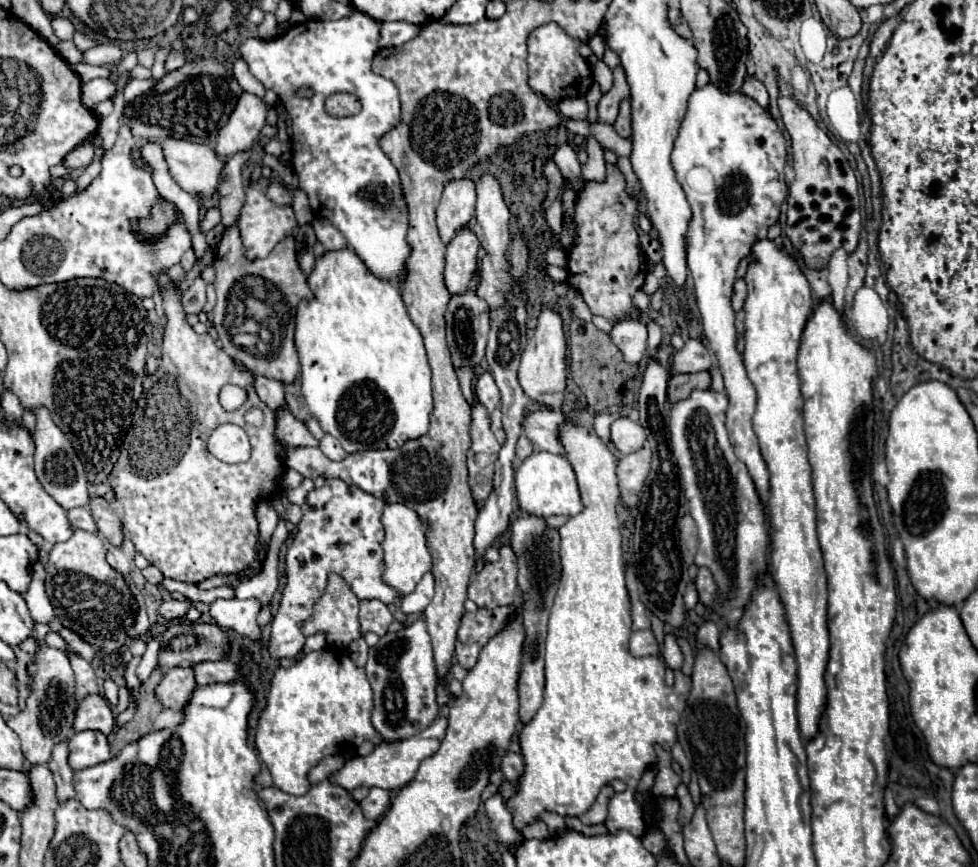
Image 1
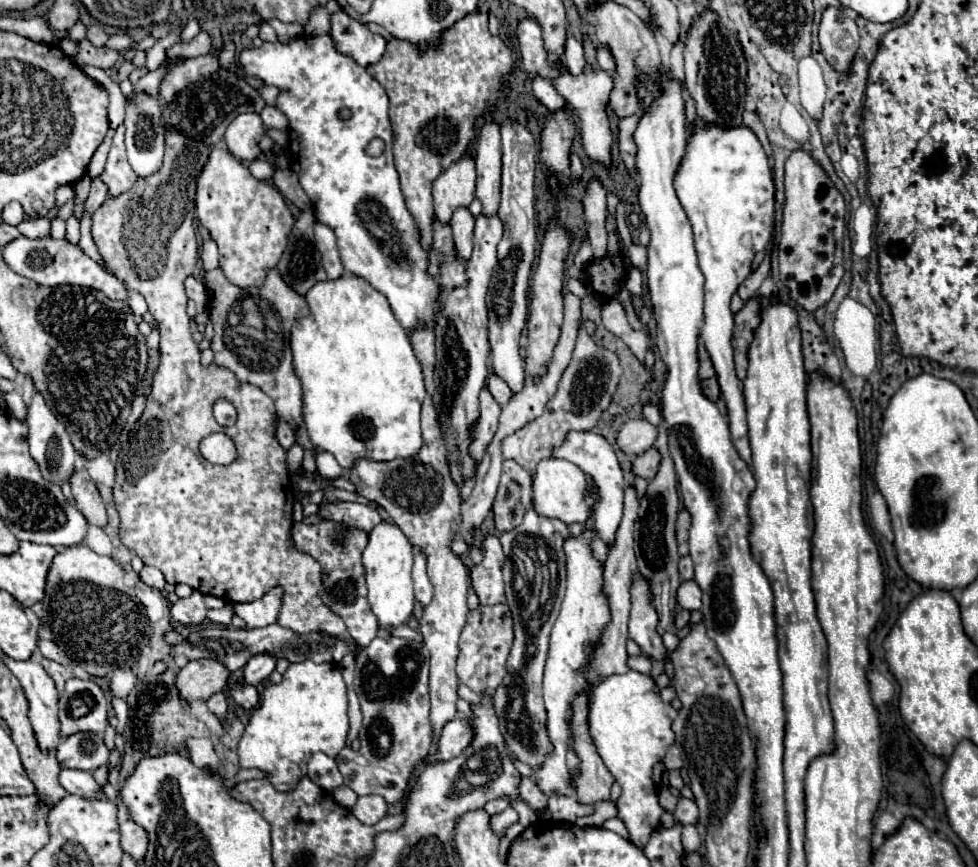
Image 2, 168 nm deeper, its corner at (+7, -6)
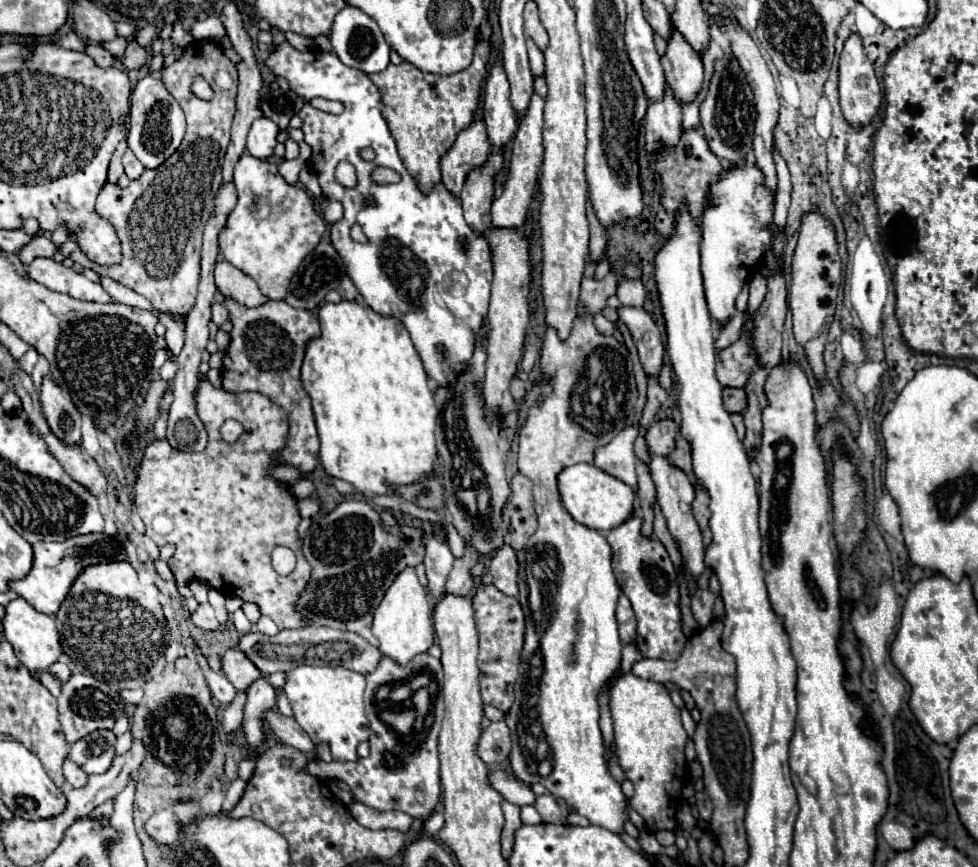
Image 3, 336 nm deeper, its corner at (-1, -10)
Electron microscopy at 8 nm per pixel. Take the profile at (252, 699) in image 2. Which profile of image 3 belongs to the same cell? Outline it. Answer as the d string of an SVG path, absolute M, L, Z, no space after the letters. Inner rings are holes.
M277 709L265 711L263 719L271 727L271 731L281 739L281 743L291 745L291 747L295 747L295 749L299 749L303 753L311 753L313 751L313 743L311 743L309 735L295 723L295 719L281 715Z

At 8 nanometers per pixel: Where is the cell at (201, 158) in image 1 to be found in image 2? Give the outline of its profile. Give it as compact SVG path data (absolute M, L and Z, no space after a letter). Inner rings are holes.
M213 147L209 161L197 181L197 201L195 203L197 203L197 217L199 217L201 225L209 231L211 239L219 247L219 263L221 263L223 273L227 275L227 279L243 289L261 287L263 279L267 277L267 271L277 267L277 263L287 247L287 239L293 229L293 223L295 223L295 217L293 217L291 209L287 207L283 195L277 191L277 187L255 179L249 173L249 167L243 161L235 159L229 153L229 149Z

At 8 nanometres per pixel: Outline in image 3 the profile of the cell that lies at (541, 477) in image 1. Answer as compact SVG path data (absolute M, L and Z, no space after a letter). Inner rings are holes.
M577 463L571 467L565 467L557 475L557 487L561 495L561 503L565 511L581 525L597 531L609 531L615 525L623 523L631 511L633 511L633 501L635 493L631 487L627 487L623 481L607 475L605 471L599 471L597 467L589 463Z

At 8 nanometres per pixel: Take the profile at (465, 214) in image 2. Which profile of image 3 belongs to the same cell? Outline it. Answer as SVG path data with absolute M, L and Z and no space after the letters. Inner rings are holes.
M489 155L487 163L481 169L469 173L467 183L461 191L461 205L467 225L477 233L485 235L491 225L489 209L493 201L493 177L503 167L503 155Z

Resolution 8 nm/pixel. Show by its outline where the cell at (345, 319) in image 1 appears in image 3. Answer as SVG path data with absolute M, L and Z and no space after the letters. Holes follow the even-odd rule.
M361 299L339 301L339 303L323 303L321 309L319 309L319 323L321 323L321 335L311 339L305 345L305 357L303 357L303 367L301 367L301 381L303 381L303 389L309 393L309 397L313 401L317 435L319 435L319 441L321 441L321 449L319 449L321 465L331 477L339 477L339 479L349 481L355 487L355 491L359 491L363 495L393 495L397 485L413 483L419 475L431 473L433 471L433 463L437 459L437 451L435 451L435 425L437 425L437 419L435 419L433 391L429 389L427 373L425 373L423 363L419 359L419 353L415 351L415 347L411 343L409 331L405 329L405 325L397 317L375 313Z

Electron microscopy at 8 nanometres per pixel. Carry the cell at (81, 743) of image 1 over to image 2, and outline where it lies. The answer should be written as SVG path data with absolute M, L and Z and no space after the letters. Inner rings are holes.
M75 733L61 739L57 747L57 759L61 767L95 771L107 763L109 751L103 743L101 733Z

